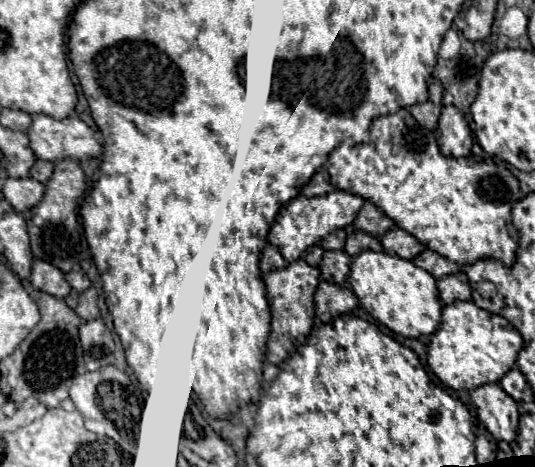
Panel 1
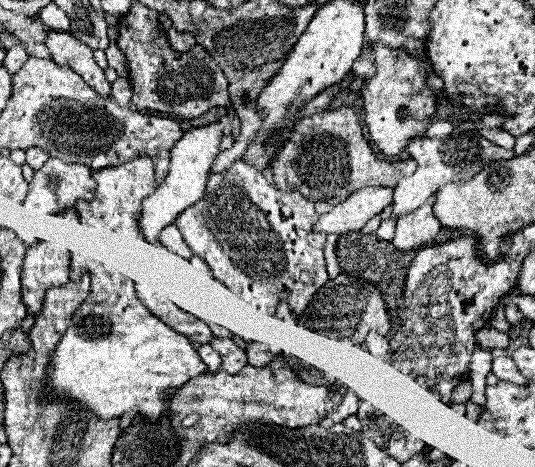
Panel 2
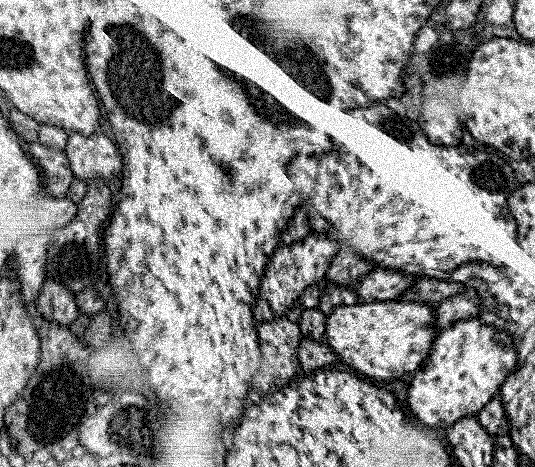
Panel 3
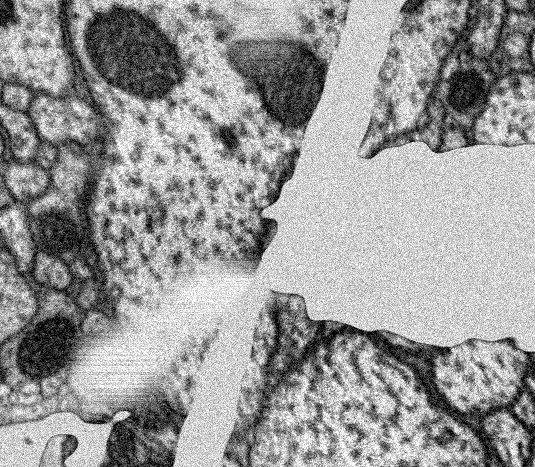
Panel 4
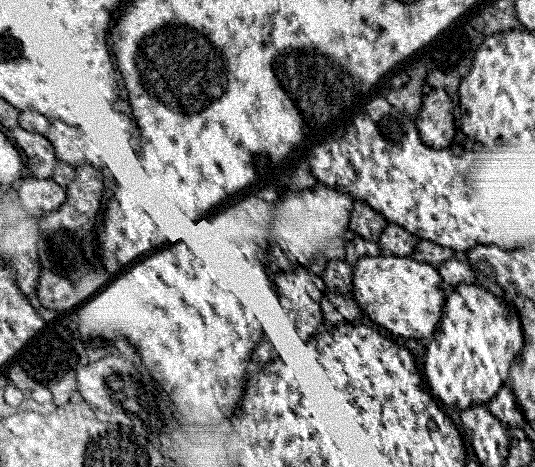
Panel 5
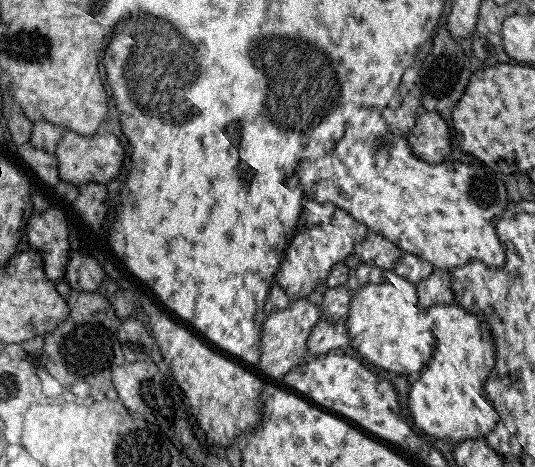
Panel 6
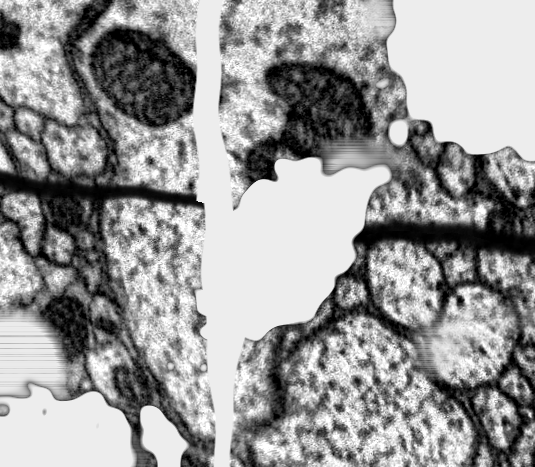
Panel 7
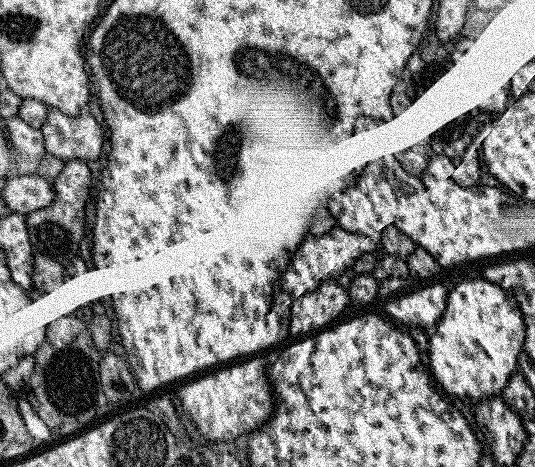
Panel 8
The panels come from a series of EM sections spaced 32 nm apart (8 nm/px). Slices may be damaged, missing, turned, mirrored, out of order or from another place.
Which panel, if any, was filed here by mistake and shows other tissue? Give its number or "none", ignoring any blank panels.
2

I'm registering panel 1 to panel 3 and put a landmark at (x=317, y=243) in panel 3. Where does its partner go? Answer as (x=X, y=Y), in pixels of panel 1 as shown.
(x=343, y=197)

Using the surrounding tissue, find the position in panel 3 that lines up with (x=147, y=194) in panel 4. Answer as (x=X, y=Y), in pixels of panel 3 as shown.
(x=159, y=235)

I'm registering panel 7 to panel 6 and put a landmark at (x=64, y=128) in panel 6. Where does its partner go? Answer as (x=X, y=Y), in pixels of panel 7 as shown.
(x=44, y=116)

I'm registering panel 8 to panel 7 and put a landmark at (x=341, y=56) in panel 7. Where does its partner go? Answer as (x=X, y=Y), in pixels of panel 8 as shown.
(x=303, y=44)

